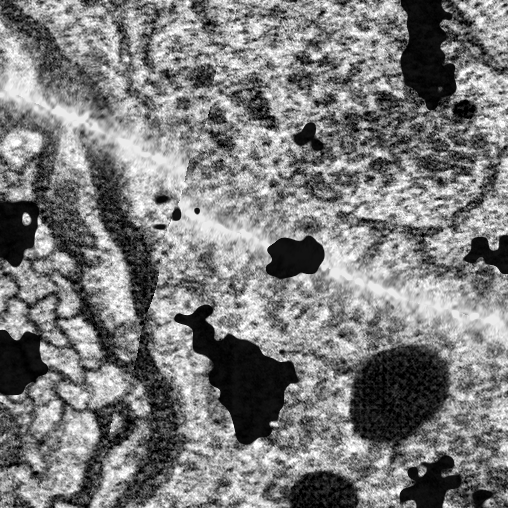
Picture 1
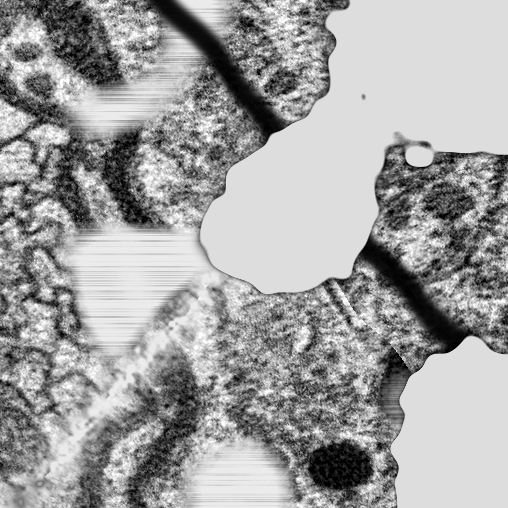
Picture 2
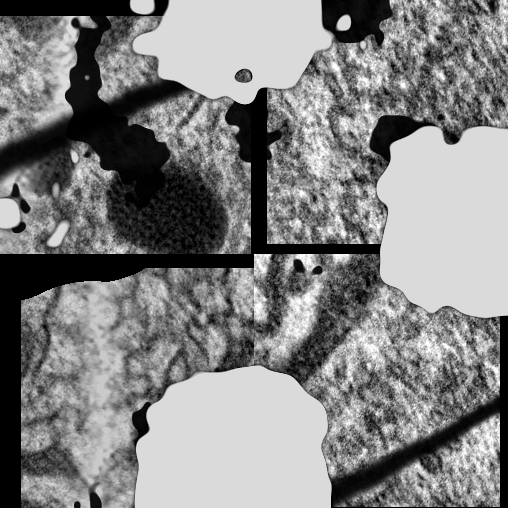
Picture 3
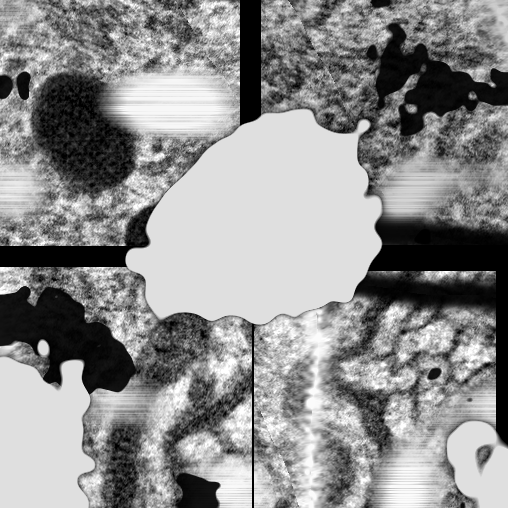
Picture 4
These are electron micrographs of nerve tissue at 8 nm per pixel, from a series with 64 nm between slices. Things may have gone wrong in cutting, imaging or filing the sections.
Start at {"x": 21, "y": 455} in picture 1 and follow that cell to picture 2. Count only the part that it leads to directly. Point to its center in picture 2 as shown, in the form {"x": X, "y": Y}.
{"x": 16, "y": 441}

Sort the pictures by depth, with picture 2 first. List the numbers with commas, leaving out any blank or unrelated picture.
2, 3, 4, 1

